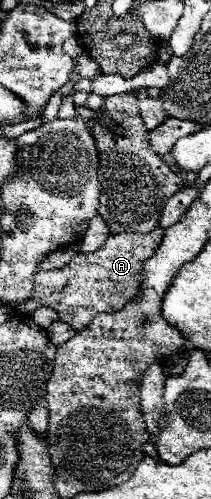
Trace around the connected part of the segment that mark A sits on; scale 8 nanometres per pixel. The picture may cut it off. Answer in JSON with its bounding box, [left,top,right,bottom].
[16,227,164,331]

